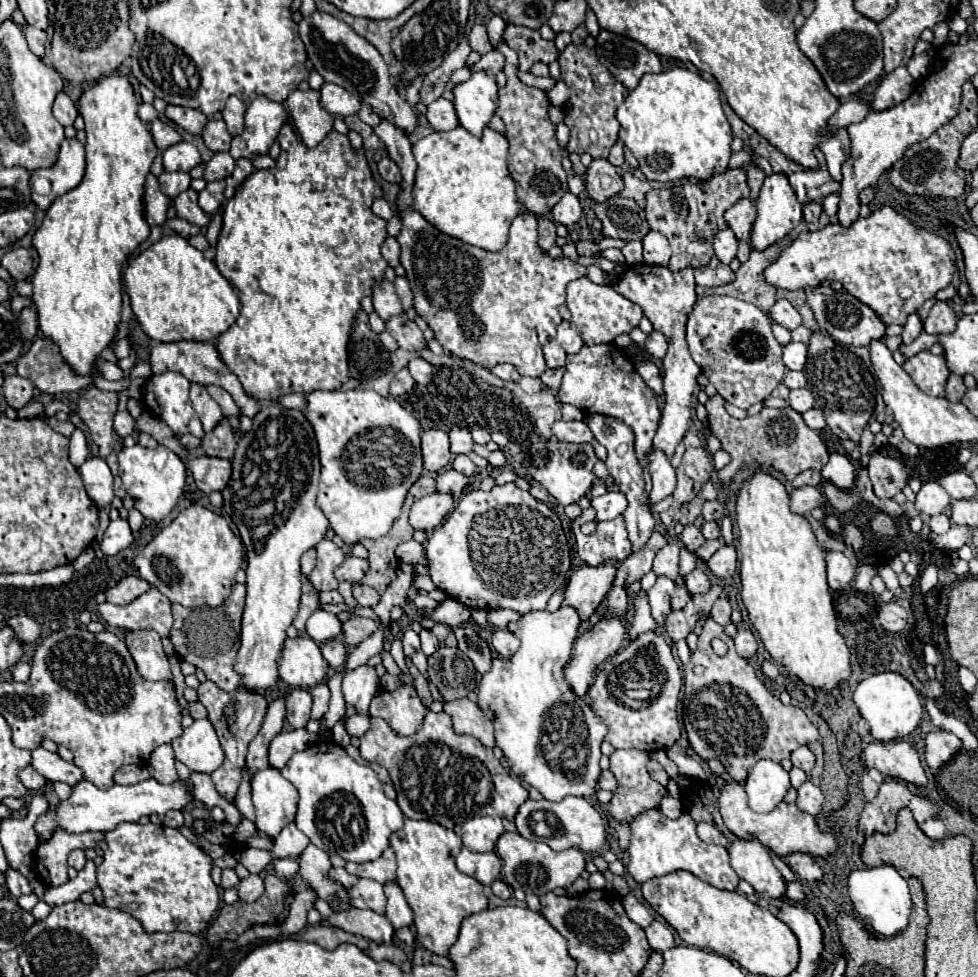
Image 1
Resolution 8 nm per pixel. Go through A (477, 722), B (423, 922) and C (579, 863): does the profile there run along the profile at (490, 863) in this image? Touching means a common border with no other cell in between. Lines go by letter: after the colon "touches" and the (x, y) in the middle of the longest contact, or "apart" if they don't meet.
A: apart
B: touches (464, 872)
C: touches (500, 861)

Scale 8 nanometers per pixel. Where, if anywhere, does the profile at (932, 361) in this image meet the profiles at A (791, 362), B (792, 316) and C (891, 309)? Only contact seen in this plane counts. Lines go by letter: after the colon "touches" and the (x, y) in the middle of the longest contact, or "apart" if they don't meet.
A: apart
B: apart
C: apart

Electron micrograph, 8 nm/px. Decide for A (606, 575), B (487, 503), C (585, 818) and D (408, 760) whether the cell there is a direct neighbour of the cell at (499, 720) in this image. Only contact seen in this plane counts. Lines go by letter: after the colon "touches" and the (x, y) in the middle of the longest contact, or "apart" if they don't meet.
A: touches (575, 610)
B: touches (534, 610)
C: touches (565, 797)
D: touches (516, 777)

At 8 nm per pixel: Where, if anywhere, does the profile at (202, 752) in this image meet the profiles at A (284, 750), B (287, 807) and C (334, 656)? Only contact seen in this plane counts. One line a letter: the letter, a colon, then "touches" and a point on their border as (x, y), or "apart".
A: apart
B: apart
C: apart

